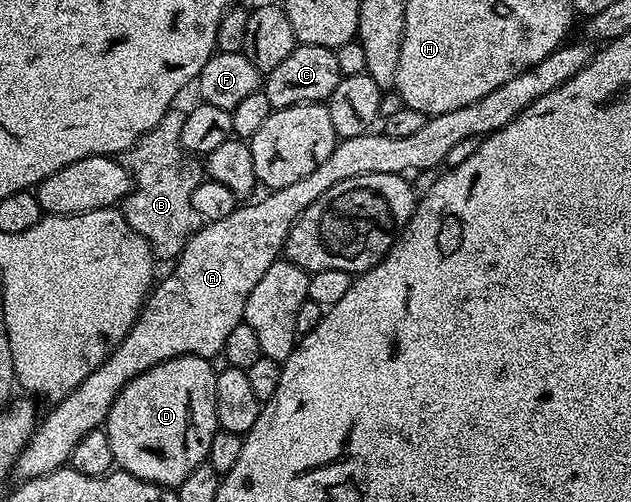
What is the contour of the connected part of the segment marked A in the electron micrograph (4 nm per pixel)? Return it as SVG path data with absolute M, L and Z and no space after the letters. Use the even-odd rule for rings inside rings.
M580 41L558 46L546 58L539 60L532 70L524 70L515 76L515 80L507 80L507 84L495 88L495 92L487 92L487 96L463 108L455 108L455 112L432 115L423 128L419 128L419 132L412 136L392 138L384 132L370 132L342 138L331 156L327 156L327 160L323 160L315 172L303 176L303 180L295 180L295 184L282 190L269 190L266 198L258 202L238 205L231 216L223 216L223 220L204 223L200 230L190 236L183 252L172 263L173 271L150 289L141 313L137 315L135 324L121 345L109 353L105 362L99 364L99 368L95 368L95 372L91 372L91 376L87 376L87 380L83 380L75 392L56 403L46 418L44 415L29 438L28 445L17 458L16 477L19 476L21 480L38 478L62 469L75 452L75 444L79 444L87 432L104 427L118 392L135 376L155 368L168 358L178 358L184 354L216 359L216 354L218 357L225 349L227 336L245 317L251 288L255 288L263 272L267 272L267 268L271 268L271 264L282 257L285 237L291 232L295 220L307 207L315 204L315 200L319 200L327 188L335 188L335 184L355 176L405 176L410 173L408 170L433 170L437 165L440 167L454 144L468 138L480 140L486 134L494 134L499 128L511 124L511 120L515 120L515 116L519 116L519 112L523 112L532 102L539 100L539 96L547 96L547 92L555 92L555 88L571 80L571 76L583 69L595 53L592 41Z

